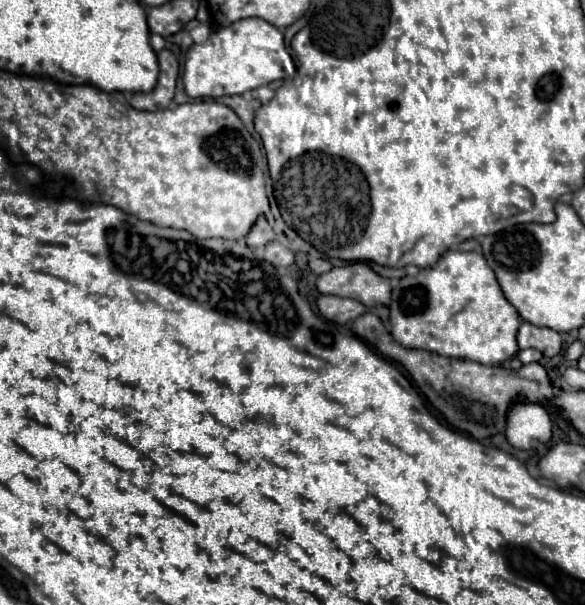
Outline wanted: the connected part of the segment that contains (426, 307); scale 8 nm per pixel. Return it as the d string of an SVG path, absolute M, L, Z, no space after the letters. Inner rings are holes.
M448 250L432 268L420 270L416 276L404 276L396 282L390 302L390 332L394 340L408 348L422 348L448 358L474 360L482 364L502 364L518 354L516 330L520 316L516 308L504 298L492 268L480 252Z

